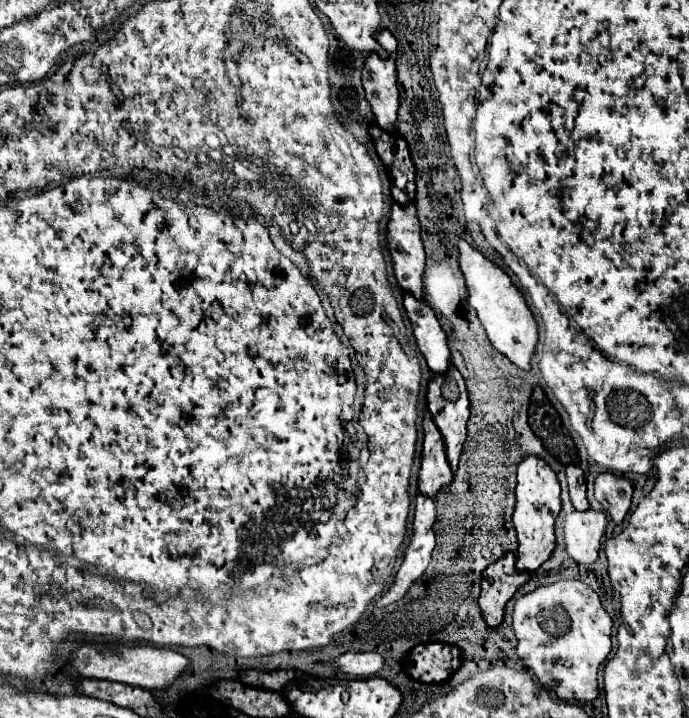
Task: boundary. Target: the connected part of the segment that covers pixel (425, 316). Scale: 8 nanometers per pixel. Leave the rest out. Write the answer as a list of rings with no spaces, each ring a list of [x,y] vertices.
[[[404,293],[404,309],[412,323],[418,349],[422,351],[430,371],[446,373],[450,365],[450,349],[446,343],[446,333],[442,331],[434,311],[422,299]]]

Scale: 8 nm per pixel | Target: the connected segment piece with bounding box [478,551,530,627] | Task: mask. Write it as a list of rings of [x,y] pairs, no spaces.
[[[504,553],[498,561],[488,565],[482,571],[482,593],[478,605],[482,609],[482,617],[490,627],[498,627],[504,619],[504,605],[516,593],[520,585],[524,585],[530,577],[528,571],[516,569],[514,553]]]

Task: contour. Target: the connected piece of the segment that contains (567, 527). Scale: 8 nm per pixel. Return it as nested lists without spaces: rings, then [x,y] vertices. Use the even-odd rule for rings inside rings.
[[[586,509],[564,517],[564,539],[568,555],[578,563],[594,563],[602,547],[606,515]]]

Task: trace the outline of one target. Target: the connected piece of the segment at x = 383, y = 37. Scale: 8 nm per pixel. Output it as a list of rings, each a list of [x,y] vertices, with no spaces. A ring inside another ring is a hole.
[[[387,29],[375,33],[373,36],[377,42],[382,45],[382,49],[386,49],[386,51],[391,55],[396,54],[398,42]]]

